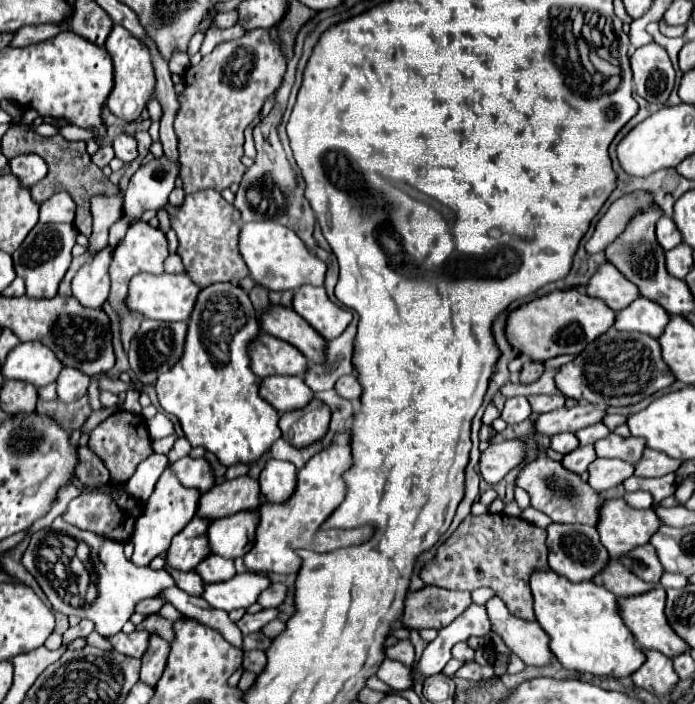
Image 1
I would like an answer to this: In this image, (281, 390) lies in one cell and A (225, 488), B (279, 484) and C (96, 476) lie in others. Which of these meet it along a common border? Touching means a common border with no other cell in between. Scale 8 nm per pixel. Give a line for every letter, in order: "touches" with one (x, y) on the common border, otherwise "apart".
A: apart
B: apart
C: apart

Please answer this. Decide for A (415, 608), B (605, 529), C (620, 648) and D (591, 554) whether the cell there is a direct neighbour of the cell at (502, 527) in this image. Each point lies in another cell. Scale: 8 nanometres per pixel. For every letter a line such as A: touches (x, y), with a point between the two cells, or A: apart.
A: touches (448, 589)
B: apart
C: touches (530, 588)
D: touches (547, 549)

